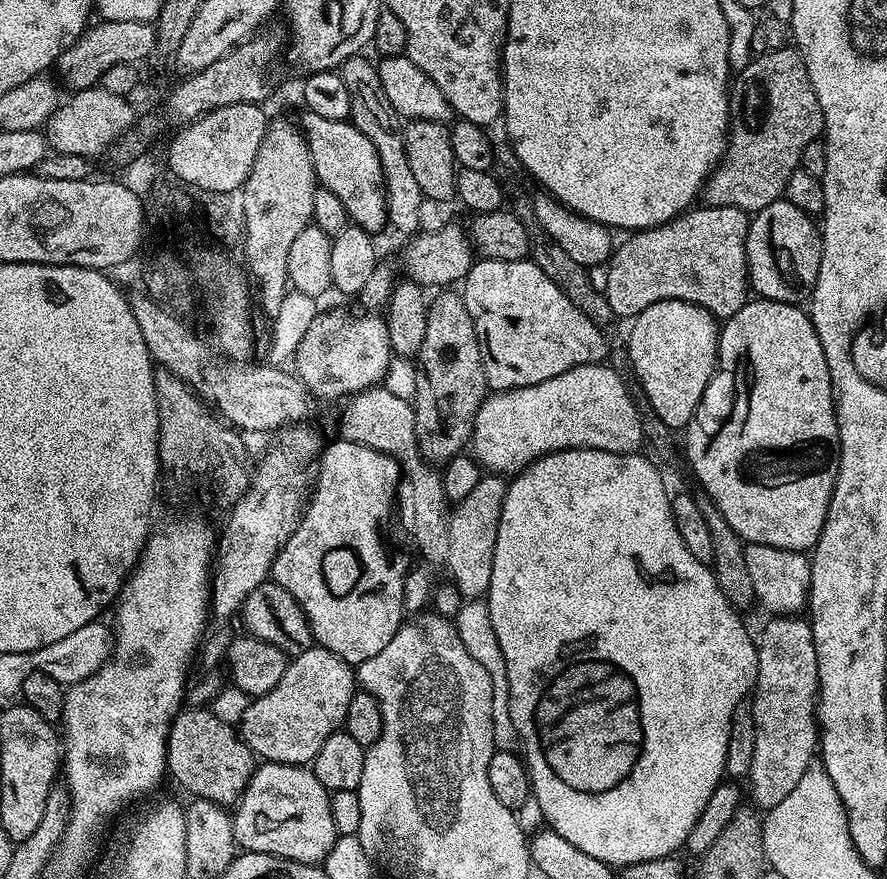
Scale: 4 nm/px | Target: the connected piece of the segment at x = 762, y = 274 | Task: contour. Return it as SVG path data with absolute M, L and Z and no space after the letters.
M783 198L775 200L749 219L746 258L748 283L759 299L799 305L811 297L818 278L818 266L822 262L821 229L798 206Z

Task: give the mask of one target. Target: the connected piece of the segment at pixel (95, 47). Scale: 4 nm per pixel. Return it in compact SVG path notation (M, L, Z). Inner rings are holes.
M100 20L85 28L82 35L61 54L55 62L54 72L60 75L59 83L72 92L99 85L104 72L119 64L139 65L156 50L156 26L152 22L118 22Z

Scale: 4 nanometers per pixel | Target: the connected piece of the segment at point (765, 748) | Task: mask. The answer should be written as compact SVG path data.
M776 614L768 619L772 620L765 622L760 636L758 632L756 645L758 674L754 695L750 700L756 733L754 759L750 762L750 770L746 777L748 788L752 791L751 803L760 810L778 806L778 802L782 802L786 794L791 794L794 786L798 786L798 781L802 779L802 774L806 774L808 767L814 763L814 757L818 752L816 701L820 691L820 675L812 625L800 614Z

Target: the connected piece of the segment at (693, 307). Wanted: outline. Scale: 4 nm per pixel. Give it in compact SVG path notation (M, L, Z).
M663 300L646 306L631 321L632 333L628 336L628 356L632 359L635 379L646 392L650 406L664 423L673 430L687 429L692 415L700 404L706 386L712 381L712 373L718 367L718 320L702 306L685 300Z

